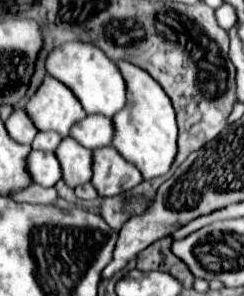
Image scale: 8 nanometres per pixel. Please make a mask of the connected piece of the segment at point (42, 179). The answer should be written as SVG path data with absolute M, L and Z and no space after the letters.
M34 150L30 154L30 170L34 172L34 182L40 186L56 186L58 180L62 180L62 168L56 158L56 154L50 152L38 152Z

